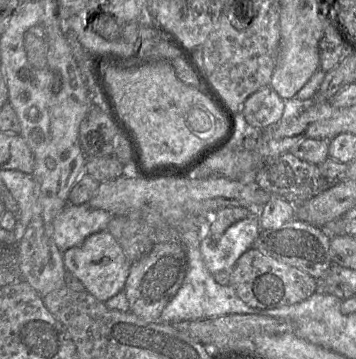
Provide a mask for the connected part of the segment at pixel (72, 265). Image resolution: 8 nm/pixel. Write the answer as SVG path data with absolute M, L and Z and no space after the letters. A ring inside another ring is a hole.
M107 229L90 235L80 245L66 250L63 253L63 262L66 270L101 302L106 302L124 290L131 265L134 263L126 257L120 244Z

